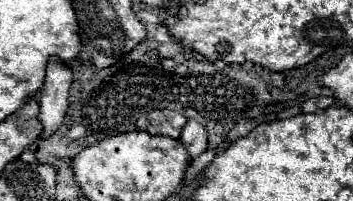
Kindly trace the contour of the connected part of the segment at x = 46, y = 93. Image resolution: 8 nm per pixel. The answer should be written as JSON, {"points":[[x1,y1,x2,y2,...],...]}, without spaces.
{"points":[[58,59,48,63,46,81,40,91,40,113,38,121,42,123,40,139,50,137,54,133,68,109,68,91,72,85,72,71,68,65,58,63]]}

